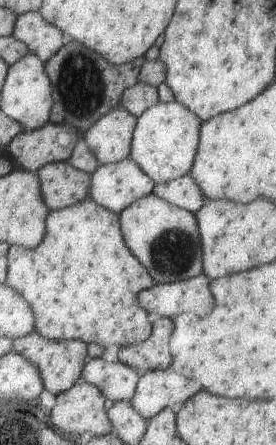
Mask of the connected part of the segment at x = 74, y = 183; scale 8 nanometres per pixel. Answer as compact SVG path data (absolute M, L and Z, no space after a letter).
M68 161L44 164L34 173L39 181L42 201L49 211L62 209L88 198L91 175L73 168Z

